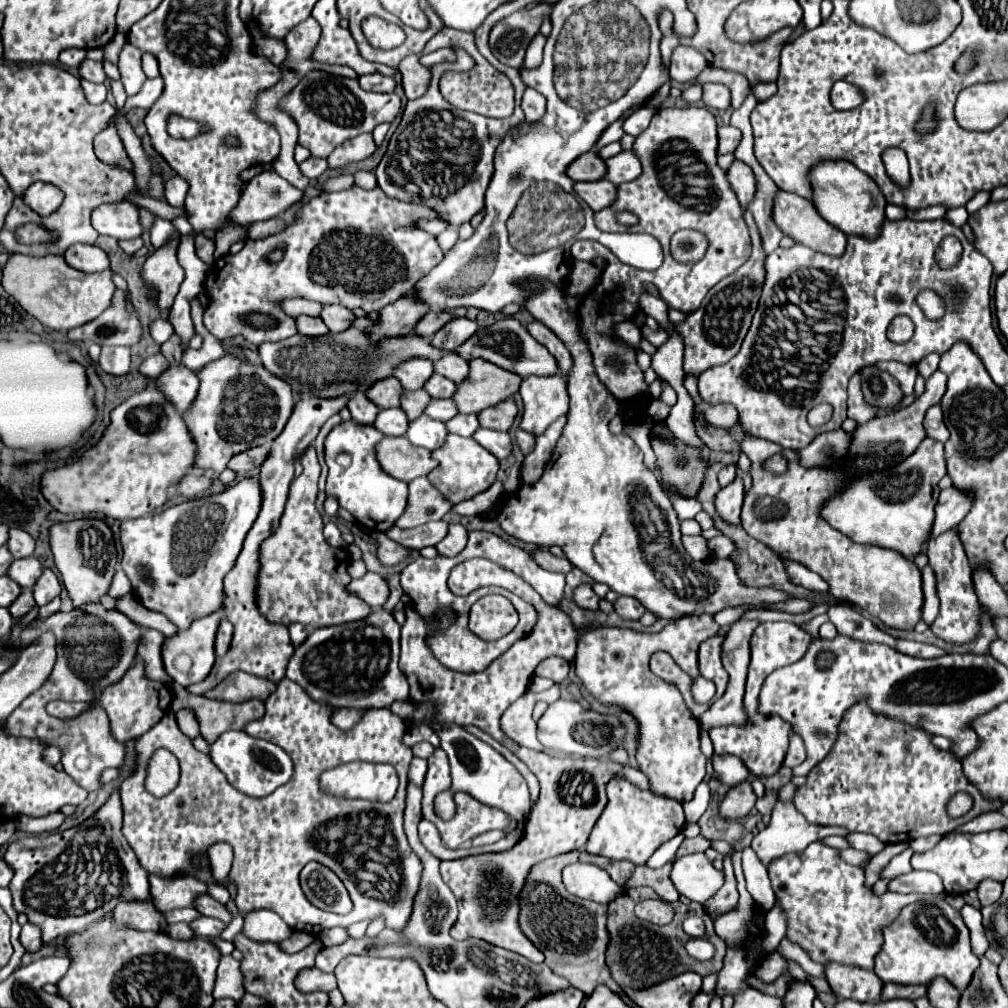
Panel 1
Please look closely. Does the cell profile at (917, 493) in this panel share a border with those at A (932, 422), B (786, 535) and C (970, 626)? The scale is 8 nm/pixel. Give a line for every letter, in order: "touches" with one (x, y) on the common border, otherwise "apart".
A: touches (935, 439)
B: touches (844, 489)
C: touches (927, 544)

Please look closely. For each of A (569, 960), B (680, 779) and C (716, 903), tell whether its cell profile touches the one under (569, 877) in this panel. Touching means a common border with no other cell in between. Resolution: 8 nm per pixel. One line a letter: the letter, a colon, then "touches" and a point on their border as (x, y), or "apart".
A: touches (575, 894)
B: apart
C: apart

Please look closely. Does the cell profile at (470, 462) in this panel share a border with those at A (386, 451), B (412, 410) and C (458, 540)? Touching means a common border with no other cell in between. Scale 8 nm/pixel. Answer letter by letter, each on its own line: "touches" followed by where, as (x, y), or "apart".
A: touches (436, 465)
B: apart
C: apart

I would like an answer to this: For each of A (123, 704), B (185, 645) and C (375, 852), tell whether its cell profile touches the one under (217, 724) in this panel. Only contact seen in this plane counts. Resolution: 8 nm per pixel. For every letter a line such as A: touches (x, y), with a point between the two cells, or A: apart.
A: touches (170, 699)
B: touches (180, 684)
C: touches (257, 718)

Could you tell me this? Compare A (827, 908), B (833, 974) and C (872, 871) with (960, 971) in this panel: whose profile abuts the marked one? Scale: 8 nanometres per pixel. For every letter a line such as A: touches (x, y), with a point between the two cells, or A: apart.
A: touches (894, 921)
B: touches (877, 976)
C: apart

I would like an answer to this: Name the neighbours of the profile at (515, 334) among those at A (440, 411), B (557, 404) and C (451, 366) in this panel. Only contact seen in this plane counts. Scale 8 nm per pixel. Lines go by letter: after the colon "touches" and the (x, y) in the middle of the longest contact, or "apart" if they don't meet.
A: apart
B: touches (540, 375)
C: touches (460, 356)

